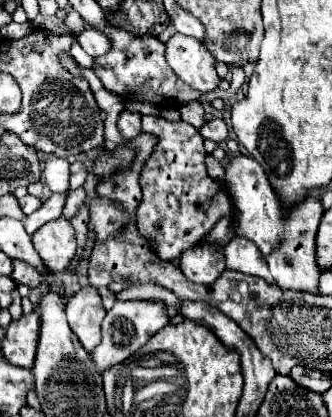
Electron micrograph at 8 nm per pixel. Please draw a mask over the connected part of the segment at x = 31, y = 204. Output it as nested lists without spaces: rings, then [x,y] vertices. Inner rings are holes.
[[[26,194],[24,198],[20,198],[18,202],[20,202],[20,208],[22,208],[22,212],[24,212],[24,214],[32,214],[32,212],[42,204],[42,202],[40,202],[40,198],[30,196],[30,194]]]

